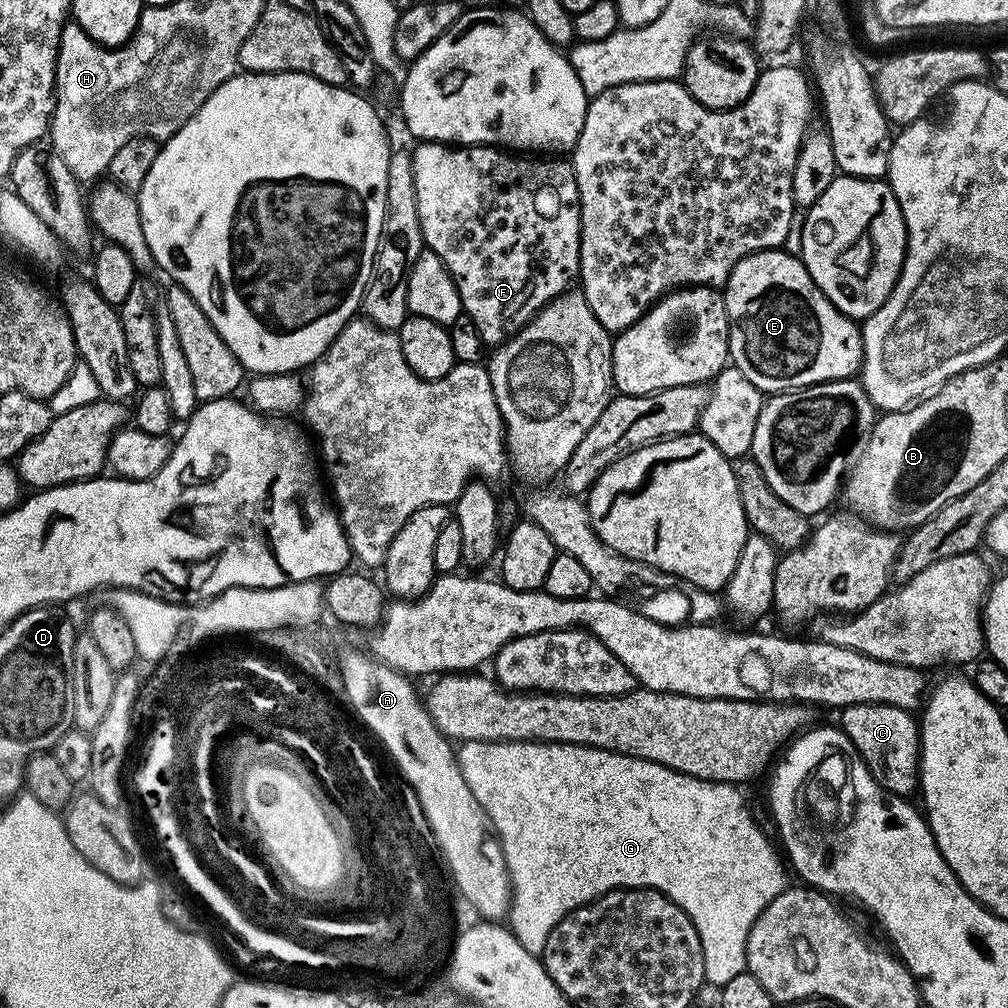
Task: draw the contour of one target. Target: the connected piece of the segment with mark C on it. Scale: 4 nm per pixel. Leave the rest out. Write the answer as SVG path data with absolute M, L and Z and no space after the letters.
M851 704L839 716L840 731L848 735L872 777L887 792L911 797L920 782L920 725L917 717L909 709L889 704Z

